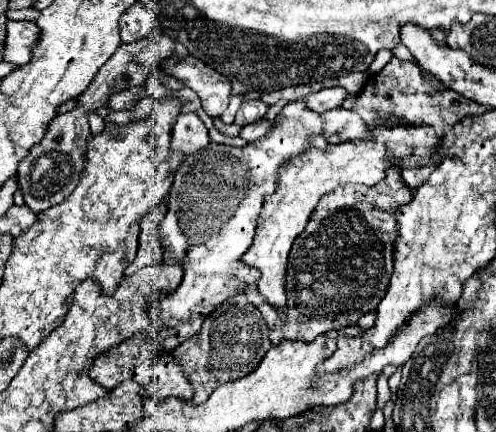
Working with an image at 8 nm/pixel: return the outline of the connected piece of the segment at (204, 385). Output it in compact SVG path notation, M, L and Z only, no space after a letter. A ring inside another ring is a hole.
M238 294L232 300L226 300L210 316L206 316L200 332L182 342L174 350L174 356L180 360L188 380L196 390L192 402L202 404L202 400L208 400L216 384L222 384L224 380L236 380L252 372L252 368L260 364L270 346L268 328L260 310L250 304L244 294Z

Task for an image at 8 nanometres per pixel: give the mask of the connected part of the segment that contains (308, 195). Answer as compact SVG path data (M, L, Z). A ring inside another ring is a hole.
M372 126L376 132L376 140L368 144L338 144L328 150L308 152L308 156L300 156L300 160L292 160L280 170L280 180L276 194L268 196L264 202L264 212L260 224L256 228L252 248L242 256L246 266L256 268L262 278L258 280L258 292L278 310L278 316L288 322L288 306L286 306L286 262L292 248L292 242L306 228L306 222L316 208L318 200L332 192L338 186L346 184L366 184L374 186L384 180L386 168L422 168L430 162L440 160L438 152L438 136L432 128L404 128L404 126Z

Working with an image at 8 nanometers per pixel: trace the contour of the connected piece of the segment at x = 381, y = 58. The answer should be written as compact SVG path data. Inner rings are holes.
M382 49L378 51L368 71L372 74L380 72L384 68L384 66L386 66L386 64L390 62L392 57L393 52L391 50Z

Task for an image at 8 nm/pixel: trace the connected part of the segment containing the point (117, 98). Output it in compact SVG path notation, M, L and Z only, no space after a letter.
M140 84L136 88L128 88L128 90L112 94L106 106L110 110L132 110L144 96L146 96L146 84Z

